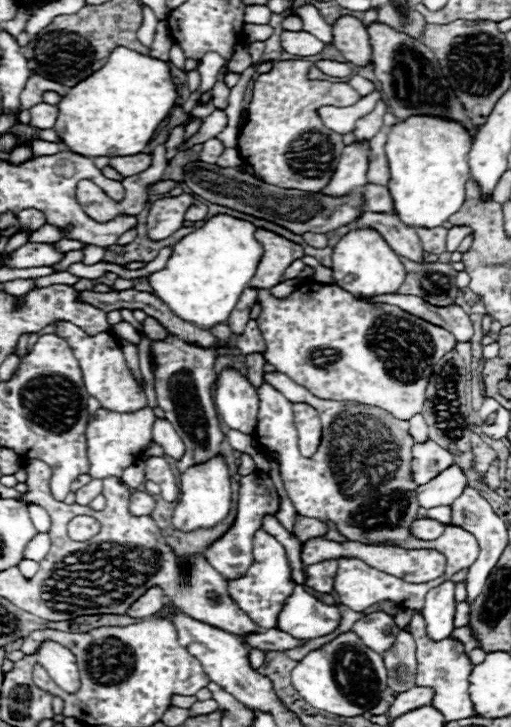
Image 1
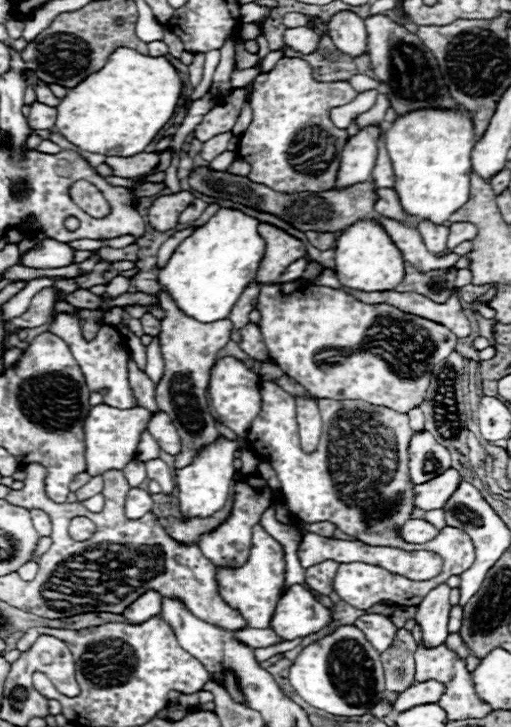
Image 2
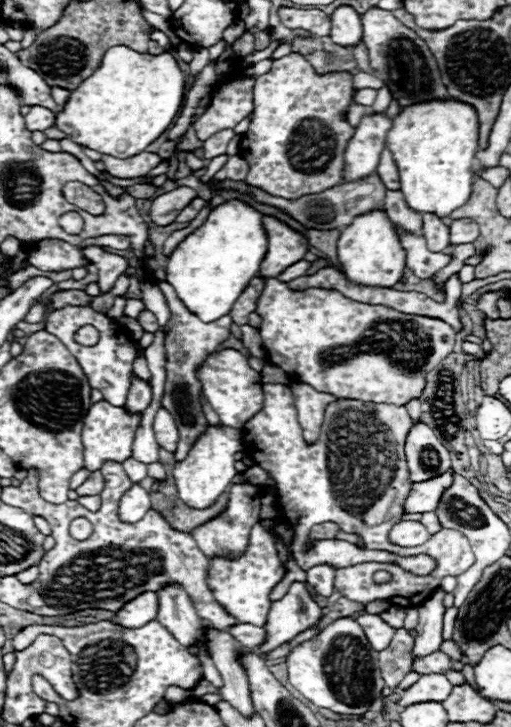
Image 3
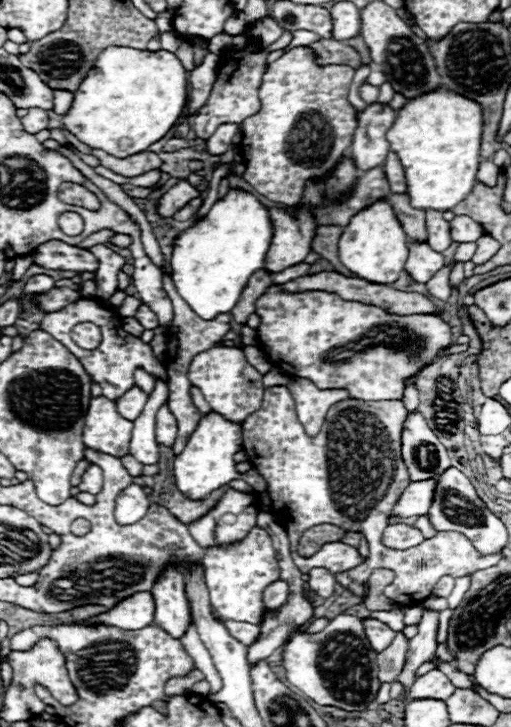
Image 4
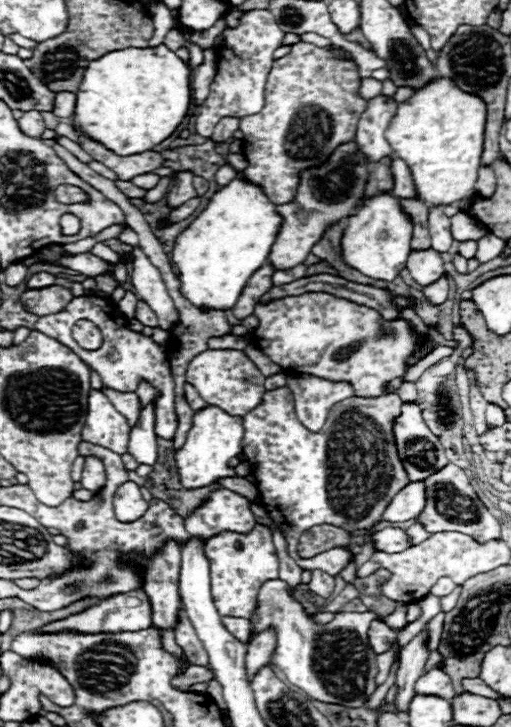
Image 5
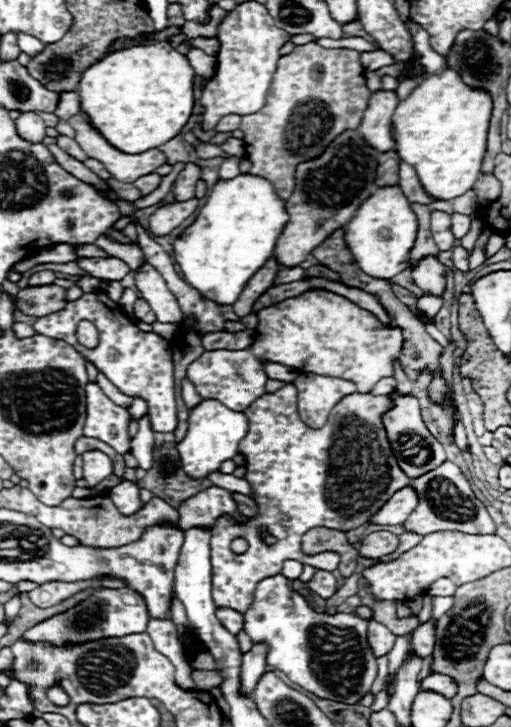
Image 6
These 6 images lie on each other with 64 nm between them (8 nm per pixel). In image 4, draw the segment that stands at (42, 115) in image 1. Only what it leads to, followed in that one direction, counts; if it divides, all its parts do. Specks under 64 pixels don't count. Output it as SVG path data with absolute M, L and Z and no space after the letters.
M30 108L28 114L22 118L22 126L28 134L36 134L48 128L48 114L42 108Z

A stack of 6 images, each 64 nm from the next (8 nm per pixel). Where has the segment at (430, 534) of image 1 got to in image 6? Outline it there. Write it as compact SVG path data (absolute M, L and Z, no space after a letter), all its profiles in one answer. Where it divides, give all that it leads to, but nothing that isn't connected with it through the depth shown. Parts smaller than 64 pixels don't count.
M374 532L374 534L368 534L362 540L360 556L364 556L364 558L380 558L380 556L392 552L392 548L396 548L396 544L398 544L398 536L394 536L390 532Z

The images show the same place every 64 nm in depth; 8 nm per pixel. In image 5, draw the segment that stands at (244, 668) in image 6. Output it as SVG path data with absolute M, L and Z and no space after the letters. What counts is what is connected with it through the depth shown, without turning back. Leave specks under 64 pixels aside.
M266 630L262 632L260 636L256 636L254 640L250 640L248 644L248 652L246 652L246 676L248 676L248 682L252 682L254 674L266 666L270 662L270 656L274 652L274 632L272 630Z

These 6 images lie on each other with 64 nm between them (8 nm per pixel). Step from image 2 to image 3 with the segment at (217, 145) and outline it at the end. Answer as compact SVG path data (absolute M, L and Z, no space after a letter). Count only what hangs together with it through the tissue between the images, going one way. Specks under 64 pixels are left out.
M226 128L222 132L216 132L216 136L212 136L212 138L208 138L204 142L204 156L206 158L216 158L216 156L226 154L226 146L232 140L232 136L234 136L234 130L232 128Z

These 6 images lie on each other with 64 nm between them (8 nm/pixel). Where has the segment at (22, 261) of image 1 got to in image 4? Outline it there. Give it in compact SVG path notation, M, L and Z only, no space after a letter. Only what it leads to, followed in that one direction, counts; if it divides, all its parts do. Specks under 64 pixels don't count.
M52 240L48 244L40 244L40 248L32 254L34 264L50 270L72 270L72 272L96 272L98 260L92 252L68 246L60 240Z

